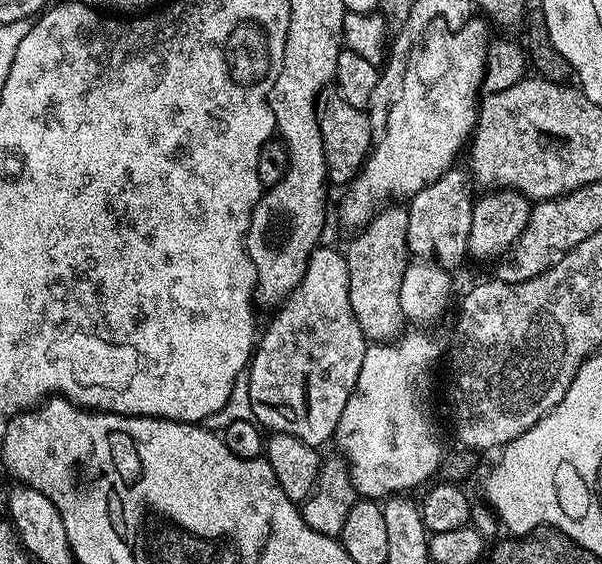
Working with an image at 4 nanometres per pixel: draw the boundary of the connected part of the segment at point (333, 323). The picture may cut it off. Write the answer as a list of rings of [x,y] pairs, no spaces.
[[[326,244],[318,245],[317,249],[309,258],[309,263],[305,269],[303,280],[293,289],[293,293],[285,299],[283,305],[276,311],[277,315],[273,318],[273,323],[269,327],[264,327],[259,341],[256,343],[253,351],[253,357],[247,367],[247,379],[249,378],[249,406],[253,409],[252,417],[258,426],[273,434],[290,434],[303,444],[308,446],[324,447],[325,441],[332,439],[336,432],[336,425],[339,424],[339,418],[343,413],[343,408],[347,405],[348,397],[351,396],[352,390],[356,386],[356,380],[359,379],[359,372],[363,366],[364,354],[367,347],[367,339],[364,332],[359,328],[359,320],[351,308],[351,292],[349,291],[349,269],[344,253],[339,249],[332,250]]]

